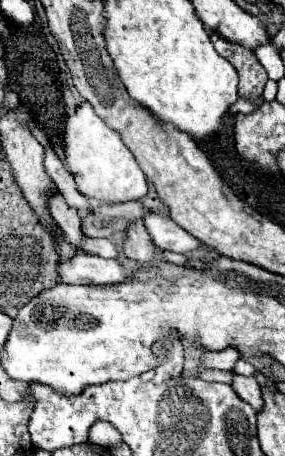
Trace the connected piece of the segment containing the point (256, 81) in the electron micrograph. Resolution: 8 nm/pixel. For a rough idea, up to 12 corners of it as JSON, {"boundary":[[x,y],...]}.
{"boundary":[[218,34],[216,52],[236,68],[242,98],[262,96],[266,70],[254,52]]}

